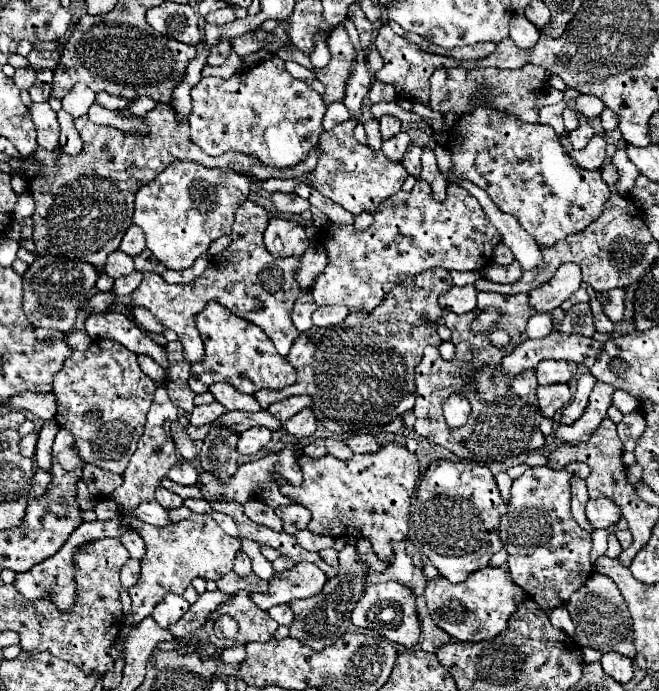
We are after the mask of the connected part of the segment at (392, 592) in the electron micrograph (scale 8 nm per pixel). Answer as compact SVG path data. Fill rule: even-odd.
M398 582L368 584L368 588L364 588L364 596L360 596L360 600L356 602L356 608L352 610L350 620L354 626L376 630L390 642L402 644L406 648L416 646L420 640L420 620L416 612L416 596L410 588Z

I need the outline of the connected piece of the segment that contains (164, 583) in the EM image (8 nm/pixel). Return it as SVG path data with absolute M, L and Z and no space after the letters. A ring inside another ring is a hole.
M190 516L184 522L156 528L140 520L132 520L132 528L140 532L146 542L146 556L142 558L140 580L130 588L132 608L126 616L128 624L138 624L152 614L154 606L168 594L184 594L194 578L218 580L232 570L234 556L240 552L240 542L228 534L210 516Z

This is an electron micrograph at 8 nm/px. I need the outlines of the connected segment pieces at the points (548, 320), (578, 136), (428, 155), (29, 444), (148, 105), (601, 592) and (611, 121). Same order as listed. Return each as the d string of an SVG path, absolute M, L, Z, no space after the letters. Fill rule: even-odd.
M534 314L528 320L528 338L544 338L552 332L552 316L550 314Z
M582 122L574 132L568 134L568 140L570 140L570 144L572 144L574 150L582 150L588 144L588 140L592 138L592 134L594 134L592 126L588 122Z
M424 148L424 152L422 152L422 176L420 178L430 184L432 198L436 202L446 200L446 180L444 180L442 172L440 172L440 168L436 164L432 148Z
M30 432L20 440L20 452L28 458L34 456L34 448L36 448L36 440L38 440L38 432Z
M140 98L140 100L136 100L136 102L132 102L132 106L128 108L132 114L136 114L136 116L144 116L144 114L148 114L154 106L156 106L158 102L156 100L148 100L148 98Z
M592 574L588 582L578 588L570 600L566 602L566 608L576 624L576 640L580 646L588 646L600 652L620 652L628 658L634 658L634 642L632 642L632 616L626 608L626 602L616 588L616 584L604 576L604 574Z
M604 108L604 110L602 110L600 120L602 120L602 126L604 126L604 130L606 130L606 132L614 130L614 128L618 126L618 122L620 122L620 118L616 116L616 112L612 112L610 108Z

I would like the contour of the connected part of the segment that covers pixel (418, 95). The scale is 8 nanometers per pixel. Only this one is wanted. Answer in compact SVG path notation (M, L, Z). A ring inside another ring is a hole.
M382 24L374 44L376 44L380 56L384 58L384 66L378 72L374 72L374 78L384 82L384 84L392 84L400 98L416 100L416 102L422 102L422 104L426 104L428 98L430 98L430 76L432 76L432 72L442 68L442 66L456 66L458 64L452 58L448 60L444 56L428 54L428 52L416 48L416 44L412 44L410 40L398 36L388 24Z

